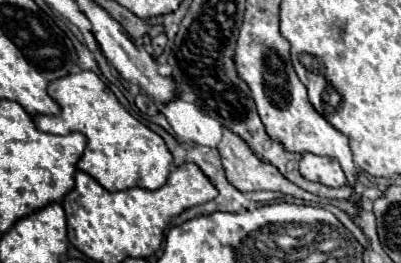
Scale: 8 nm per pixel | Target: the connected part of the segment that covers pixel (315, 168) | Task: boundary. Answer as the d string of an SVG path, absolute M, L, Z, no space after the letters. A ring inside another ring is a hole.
M305 153L299 161L299 173L307 179L307 181L315 181L315 183L323 183L327 187L343 187L345 181L345 173L339 167L339 163L335 159L329 157L319 157L313 153Z

